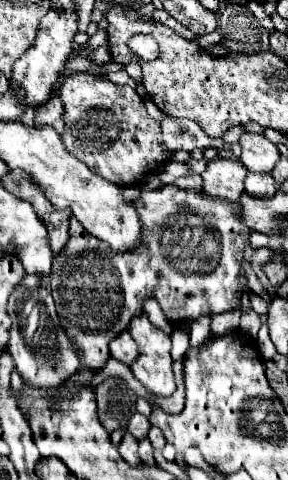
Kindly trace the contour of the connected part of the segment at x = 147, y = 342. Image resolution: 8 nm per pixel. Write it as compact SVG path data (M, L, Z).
M147 312L135 316L129 332L139 346L139 356L131 364L133 374L157 396L171 396L175 390L171 370L171 338L147 318Z

